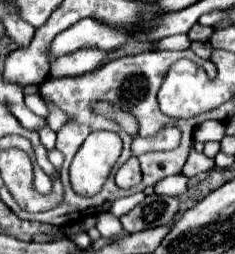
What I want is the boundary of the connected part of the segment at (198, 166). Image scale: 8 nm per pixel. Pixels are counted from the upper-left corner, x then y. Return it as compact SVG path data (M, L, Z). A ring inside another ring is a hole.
M192 147L188 159L184 164L184 170L182 170L182 174L184 176L196 176L196 174L202 174L202 172L208 172L208 170L214 170L214 160L212 158L208 158L206 154L200 154L197 152L194 147Z

